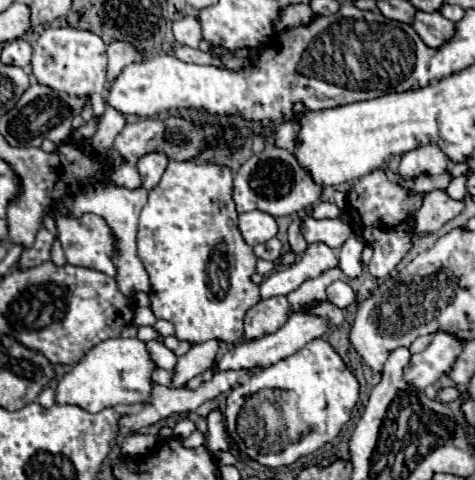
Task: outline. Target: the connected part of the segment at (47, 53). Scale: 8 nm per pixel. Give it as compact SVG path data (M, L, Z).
M50 27L40 33L34 41L32 51L32 73L40 85L56 91L64 91L74 97L86 97L92 101L94 115L106 111L104 105L104 83L106 83L106 45L102 37L90 31L74 27Z

